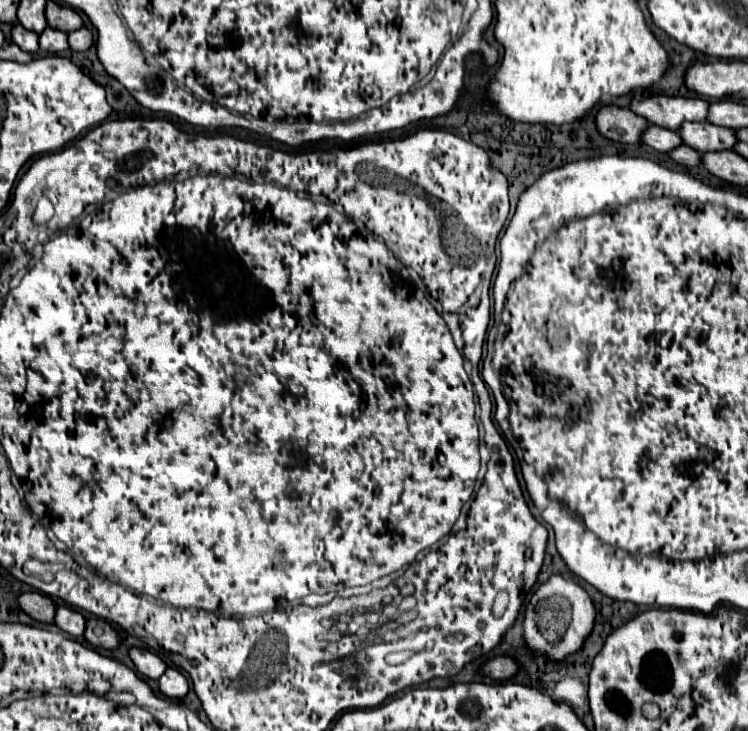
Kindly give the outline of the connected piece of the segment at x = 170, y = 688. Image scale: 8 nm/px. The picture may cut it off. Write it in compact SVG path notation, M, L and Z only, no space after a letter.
M170 667L170 669L160 677L158 687L160 687L160 691L162 691L166 697L170 697L170 699L182 699L182 697L186 697L186 693L188 693L188 681L186 681L186 677L184 677L178 669L174 669L174 667Z

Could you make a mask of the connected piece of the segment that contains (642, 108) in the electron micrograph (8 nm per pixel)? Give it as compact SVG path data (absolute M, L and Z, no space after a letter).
M652 95L630 105L634 113L648 119L652 125L660 125L678 131L686 121L704 121L708 117L710 103L698 97L668 97Z

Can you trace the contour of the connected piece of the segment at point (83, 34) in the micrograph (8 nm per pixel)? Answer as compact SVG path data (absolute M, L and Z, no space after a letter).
M82 27L82 29L74 31L74 33L68 33L68 43L70 43L72 51L88 51L94 45L92 31Z

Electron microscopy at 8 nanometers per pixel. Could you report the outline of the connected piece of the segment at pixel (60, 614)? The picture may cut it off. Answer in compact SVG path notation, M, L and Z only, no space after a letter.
M58 607L56 611L56 625L58 629L66 631L72 637L82 637L86 631L86 619L82 613L78 613L76 609L70 607Z

